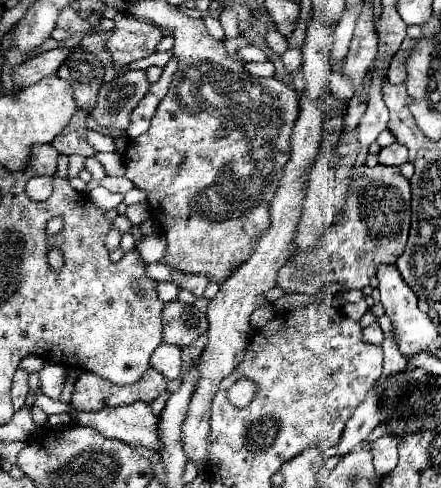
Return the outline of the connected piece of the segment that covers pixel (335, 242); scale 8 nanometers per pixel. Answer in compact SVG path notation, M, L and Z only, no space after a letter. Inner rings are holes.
M358 166L352 170L352 188L346 196L346 206L320 236L312 252L300 252L290 258L282 272L278 272L276 284L284 292L302 292L302 294L320 294L326 284L340 284L340 292L352 288L366 288L376 274L380 264L394 264L396 258L406 248L406 238L410 230L410 182L400 174L398 166ZM298 266L312 266L318 270L310 282L294 278Z

